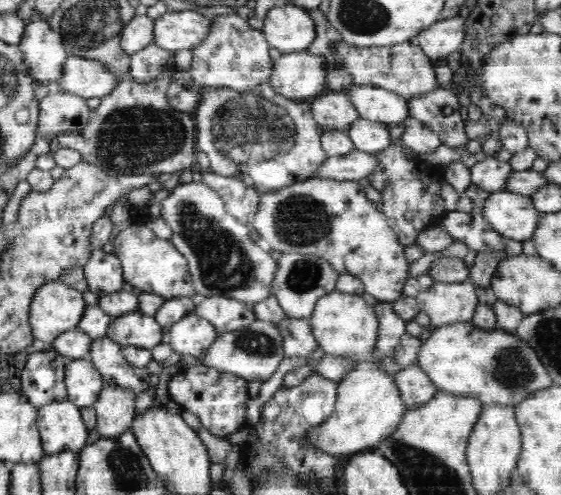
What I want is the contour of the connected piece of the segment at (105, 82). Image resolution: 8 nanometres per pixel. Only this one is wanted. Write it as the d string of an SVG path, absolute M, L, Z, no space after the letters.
M69 55L65 72L54 89L83 98L104 97L118 85L118 76L108 70L106 63Z

